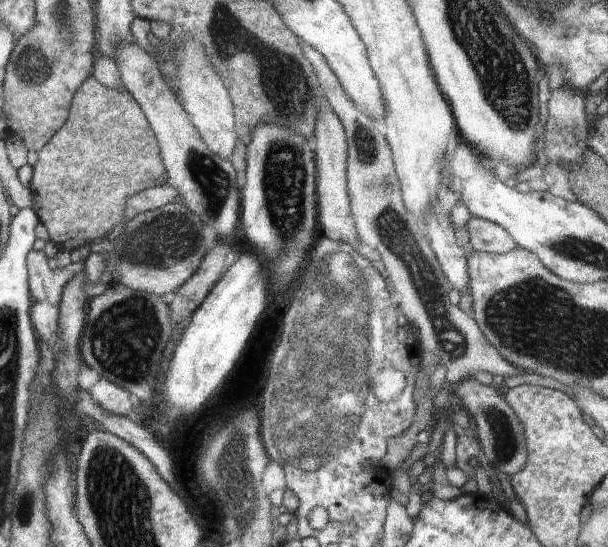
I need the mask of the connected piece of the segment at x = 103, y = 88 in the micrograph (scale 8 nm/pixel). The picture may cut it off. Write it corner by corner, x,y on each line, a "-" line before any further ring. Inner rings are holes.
92,77
87,79
75,93
76,104
71,104
70,114
67,118
68,124
63,124
64,128
60,128
60,132
56,131
55,136
48,142
47,146
42,151
38,151
38,160
33,165
30,190
33,194
32,208
37,212
39,222
42,222
46,226
46,230
55,246
59,250
69,251
77,256
89,248
92,242
91,240
96,240
99,237
102,239
106,238
106,232
110,228
114,228
114,226
126,220
125,206
128,204
130,198
150,187
165,185
169,182
169,176
163,163
162,152
158,137
156,137
156,132
151,128
150,121
147,119
147,115
143,112
143,109
140,108
138,101
123,86
108,88
107,85

